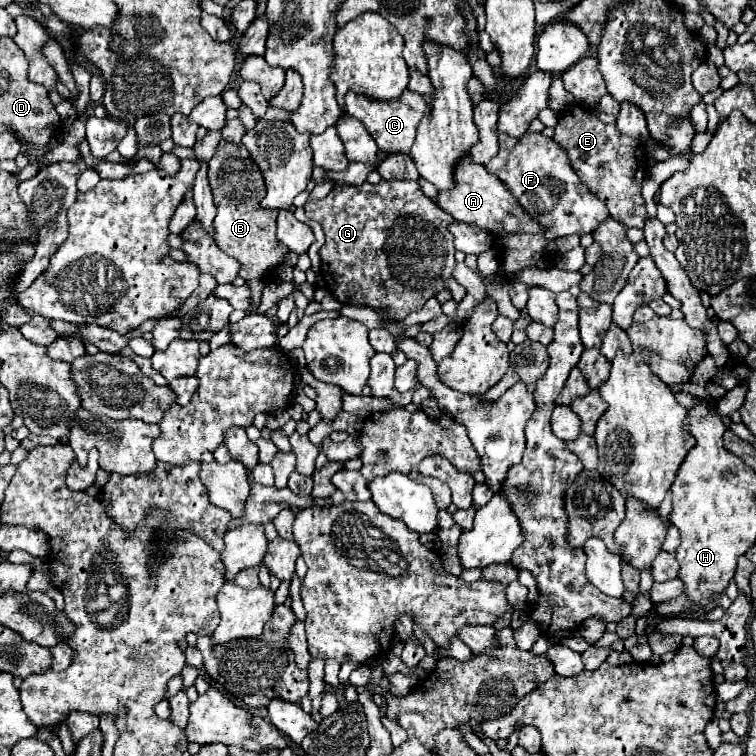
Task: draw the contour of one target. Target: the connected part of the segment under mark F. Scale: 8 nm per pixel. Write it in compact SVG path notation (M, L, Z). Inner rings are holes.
M526 132L516 144L514 138L500 134L500 152L486 164L490 172L494 172L518 198L518 202L530 212L532 218L548 226L548 240L570 236L570 234L588 234L598 228L600 222L608 218L608 208L594 196L586 184L570 168L570 158L560 144L554 144L552 138L544 134Z

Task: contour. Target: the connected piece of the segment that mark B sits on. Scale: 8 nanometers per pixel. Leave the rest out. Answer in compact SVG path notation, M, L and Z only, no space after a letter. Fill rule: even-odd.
M238 118L228 120L224 128L226 136L222 136L218 144L218 148L222 148L222 156L212 156L212 160L208 162L208 180L214 194L214 204L218 208L218 214L214 218L216 244L222 252L234 256L240 262L240 276L248 280L248 286L252 290L250 310L256 310L262 296L262 286L268 282L268 274L282 264L288 248L282 246L274 236L276 212L260 206L266 188L258 166L250 160L248 150L242 144L246 128Z

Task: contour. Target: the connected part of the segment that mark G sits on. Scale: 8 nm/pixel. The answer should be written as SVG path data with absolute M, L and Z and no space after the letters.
M380 180L378 184L364 182L360 186L336 186L322 200L308 200L306 206L308 220L316 220L324 228L326 242L320 248L322 276L326 288L342 304L350 306L370 306L388 308L390 316L406 318L410 312L420 310L428 298L436 296L444 282L454 272L454 242L448 226L454 218L436 206L414 180Z

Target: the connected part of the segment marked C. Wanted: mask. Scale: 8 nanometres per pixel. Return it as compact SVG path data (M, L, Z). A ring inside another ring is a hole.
M406 90L402 94L402 98L396 100L396 102L368 100L364 96L358 96L354 92L348 92L348 96L346 96L346 112L350 116L358 118L368 128L368 132L372 134L372 138L376 140L376 144L378 144L378 148L382 152L408 156L410 154L410 148L412 148L412 142L414 142L414 136L416 136L416 126L420 124L420 120L424 116L430 116L430 106L424 100L424 96L414 94L410 90Z

